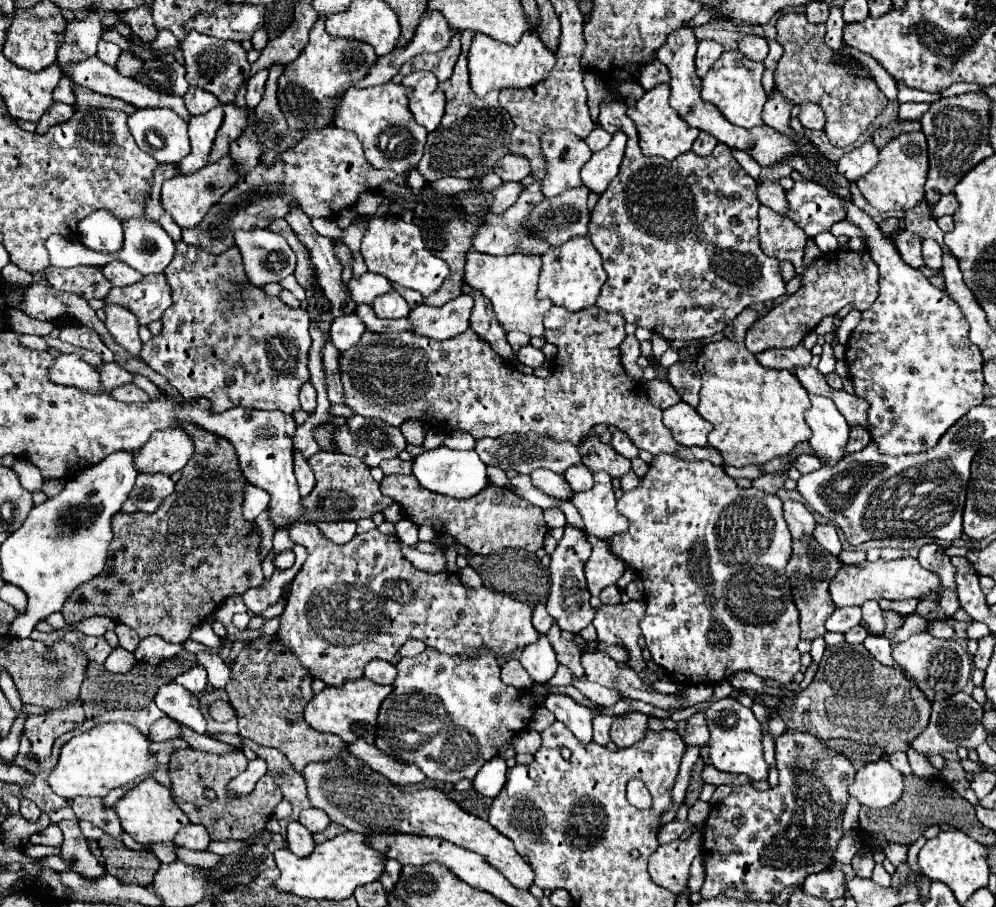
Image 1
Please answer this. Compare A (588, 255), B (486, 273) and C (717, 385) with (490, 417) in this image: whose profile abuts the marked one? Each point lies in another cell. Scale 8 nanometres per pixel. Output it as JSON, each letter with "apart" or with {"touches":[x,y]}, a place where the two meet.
{"A":{"touches":[574,310]},"B":{"touches":[543,323]},"C":{"touches":[709,433]}}

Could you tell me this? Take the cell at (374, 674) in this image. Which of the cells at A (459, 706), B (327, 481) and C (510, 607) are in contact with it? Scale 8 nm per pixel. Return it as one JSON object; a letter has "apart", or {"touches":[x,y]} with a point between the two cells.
{"A":{"touches":[396,674]},"B":"apart","C":{"touches":[371,660]}}

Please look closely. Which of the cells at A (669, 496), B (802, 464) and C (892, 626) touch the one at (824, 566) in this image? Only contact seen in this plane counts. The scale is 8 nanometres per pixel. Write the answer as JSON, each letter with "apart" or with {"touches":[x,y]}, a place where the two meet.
{"A":{"touches":[791,591]},"B":"apart","C":"apart"}

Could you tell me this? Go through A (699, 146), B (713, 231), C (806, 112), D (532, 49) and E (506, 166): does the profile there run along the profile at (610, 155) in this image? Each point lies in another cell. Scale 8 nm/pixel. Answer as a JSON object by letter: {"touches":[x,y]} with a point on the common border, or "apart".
{"A":"apart","B":{"touches":[621,159]},"C":"apart","D":"apart","E":"apart"}

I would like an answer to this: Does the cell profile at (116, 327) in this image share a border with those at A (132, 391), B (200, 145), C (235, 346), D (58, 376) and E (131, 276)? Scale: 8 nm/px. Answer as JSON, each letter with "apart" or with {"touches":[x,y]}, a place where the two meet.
{"A":"apart","B":"apart","C":{"touches":[140,352]},"D":"apart","E":"apart"}

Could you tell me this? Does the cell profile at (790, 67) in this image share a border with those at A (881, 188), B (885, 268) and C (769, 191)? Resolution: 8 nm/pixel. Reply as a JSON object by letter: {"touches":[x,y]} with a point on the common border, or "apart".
{"A":"apart","B":{"touches":[784,95]},"C":"apart"}

